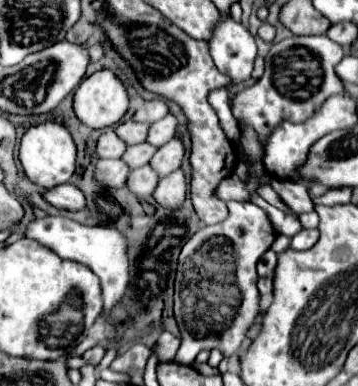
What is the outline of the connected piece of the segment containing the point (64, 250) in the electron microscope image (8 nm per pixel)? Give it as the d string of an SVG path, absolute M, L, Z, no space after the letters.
M45 217L35 219L27 227L27 237L39 241L41 245L51 247L59 257L73 259L83 265L87 265L99 279L103 289L103 301L105 301L105 313L109 315L115 305L121 303L127 285L129 285L129 261L127 261L127 237L117 231L115 227L87 227L77 221L65 219L65 217Z

